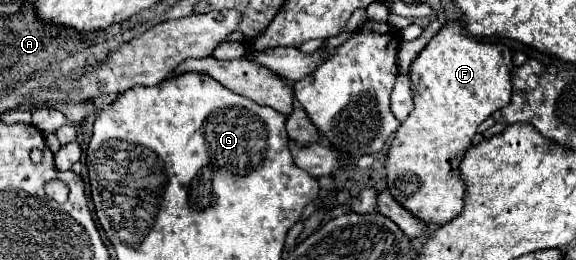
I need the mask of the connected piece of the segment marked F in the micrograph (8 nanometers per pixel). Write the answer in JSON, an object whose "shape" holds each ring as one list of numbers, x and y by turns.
{"shape":[[458,21,446,23,438,35,418,53,418,57,410,65,410,87,414,109,400,123,394,133,394,141,386,153,386,181,392,197,412,215,416,215,424,223,444,225,452,221,464,207,464,181,460,177,460,161,466,149,472,145,472,137,476,135,478,125,488,119,494,111,506,107,512,95,512,53,506,45,492,45,470,39,462,33,462,25]]}

